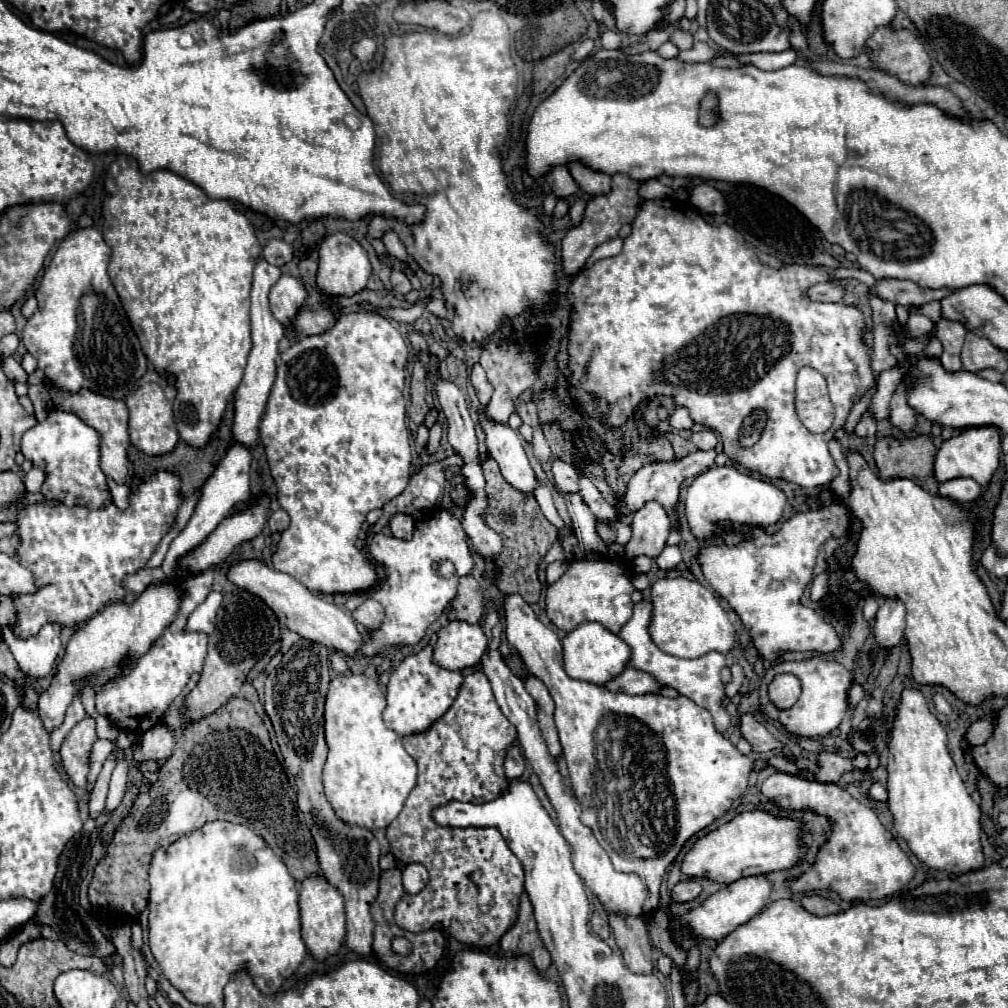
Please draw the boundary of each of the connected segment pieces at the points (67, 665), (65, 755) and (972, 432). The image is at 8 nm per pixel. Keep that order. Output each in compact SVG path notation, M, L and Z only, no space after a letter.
M170 583L150 585L142 595L134 599L134 603L110 605L72 635L64 659L58 665L58 673L54 675L50 687L40 693L38 701L38 717L42 719L48 733L52 733L64 721L66 707L78 695L78 687L74 687L74 681L84 679L90 683L106 683L110 677L116 677L120 663L126 657L136 659L146 653L146 649L150 649L150 645L164 633L166 625L174 621L180 597L180 589Z
M92 717L82 719L80 723L76 723L68 737L64 739L62 747L60 747L60 755L62 755L62 767L68 775L68 779L76 785L76 787L84 787L86 785L86 775L90 771L90 751L92 745L96 743L96 721Z
M972 427L942 443L934 461L934 475L940 483L956 477L970 477L978 481L982 487L986 487L998 465L1000 465L1000 431L994 427Z

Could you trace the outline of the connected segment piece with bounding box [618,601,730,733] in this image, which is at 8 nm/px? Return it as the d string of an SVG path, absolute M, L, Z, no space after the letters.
M646 601L636 603L632 619L618 633L618 637L632 649L632 655L630 655L626 667L634 667L638 671L644 671L644 673L652 675L660 685L672 687L680 695L692 699L696 705L708 709L714 717L714 725L716 725L718 733L724 733L730 727L730 715L722 705L724 683L720 681L720 669L726 665L724 655L722 653L706 653L698 659L680 659L680 657L674 657L674 655L668 655L662 649L658 649L658 645L652 641L650 623L652 623L652 603L646 603Z

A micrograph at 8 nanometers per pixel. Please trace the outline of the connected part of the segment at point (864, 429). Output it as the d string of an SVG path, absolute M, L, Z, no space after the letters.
M864 413L862 419L858 421L854 433L856 433L858 437L872 437L872 435L870 435L870 427L876 427L876 421L874 421L868 413Z

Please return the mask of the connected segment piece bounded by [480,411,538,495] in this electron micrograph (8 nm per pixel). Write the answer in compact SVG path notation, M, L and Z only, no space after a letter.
M484 411L480 413L482 429L486 433L488 441L488 455L500 465L500 471L504 479L520 493L534 495L538 487L536 473L520 445L520 439L514 429L508 425L496 425L484 417Z

